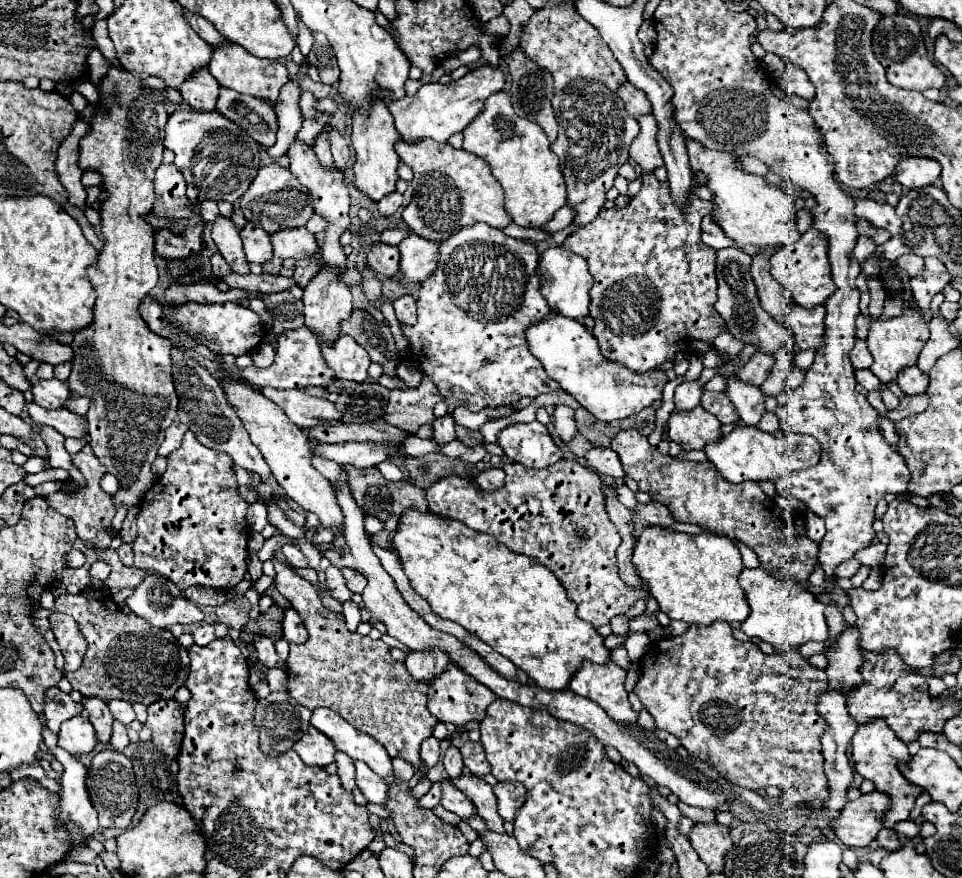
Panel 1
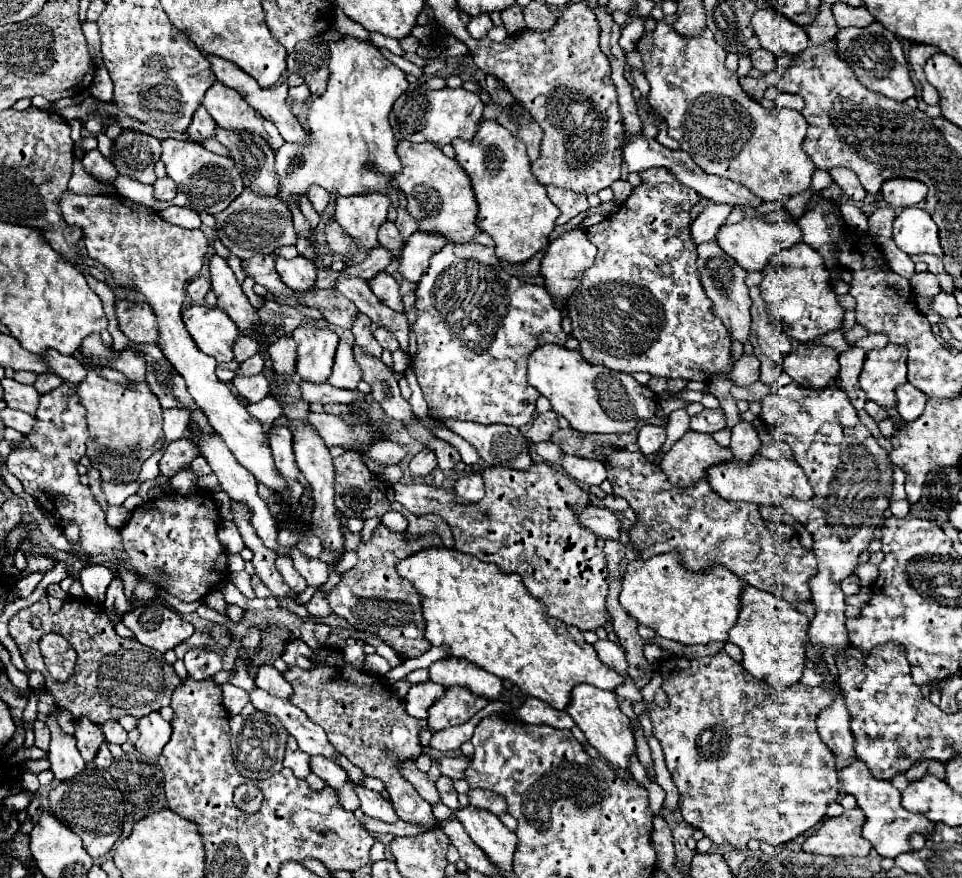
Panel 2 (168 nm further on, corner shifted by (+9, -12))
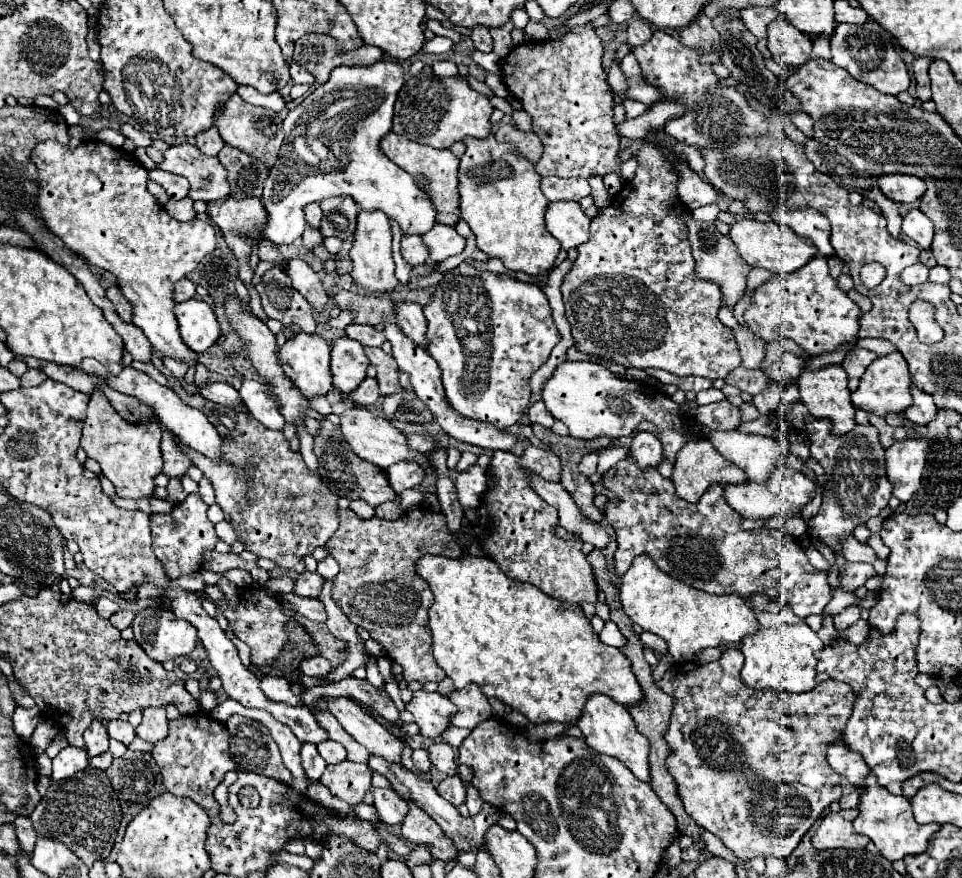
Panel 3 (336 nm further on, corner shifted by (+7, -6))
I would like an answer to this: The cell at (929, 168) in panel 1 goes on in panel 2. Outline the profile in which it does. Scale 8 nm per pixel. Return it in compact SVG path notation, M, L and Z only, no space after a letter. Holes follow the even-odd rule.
M892 178L882 184L884 200L896 210L920 204L926 198L926 192L926 184L912 178Z

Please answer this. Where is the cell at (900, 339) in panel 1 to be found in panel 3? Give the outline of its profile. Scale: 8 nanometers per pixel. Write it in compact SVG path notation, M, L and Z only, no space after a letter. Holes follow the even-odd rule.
M892 352L888 356L876 358L868 366L858 390L852 392L852 404L854 404L854 408L860 408L860 410L886 418L886 414L890 414L890 412L904 412L908 406L912 406L910 386L912 386L912 380L908 374L906 360L902 358L900 352Z

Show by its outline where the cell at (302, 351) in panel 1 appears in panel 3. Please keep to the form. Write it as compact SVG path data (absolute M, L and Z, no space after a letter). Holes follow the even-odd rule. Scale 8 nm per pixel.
M366 378L354 394L346 394L346 398L354 400L354 404L358 404L358 406L370 406L378 400L378 396L380 396L380 392L378 392L376 378Z

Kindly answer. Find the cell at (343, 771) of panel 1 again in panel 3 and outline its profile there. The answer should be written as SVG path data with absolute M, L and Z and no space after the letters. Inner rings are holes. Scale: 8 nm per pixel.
M310 742L302 744L300 754L302 754L302 766L304 766L304 772L306 772L306 778L312 780L312 782L320 780L324 768L326 768L326 762L324 762L324 758L318 754L316 744L310 744Z

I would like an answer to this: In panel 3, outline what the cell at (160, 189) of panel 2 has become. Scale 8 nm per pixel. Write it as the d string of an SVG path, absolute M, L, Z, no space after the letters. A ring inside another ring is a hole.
M154 168L154 170L150 170L150 180L160 184L166 190L166 194L170 196L170 200L182 200L182 198L188 196L190 184L182 176L164 172L162 168Z

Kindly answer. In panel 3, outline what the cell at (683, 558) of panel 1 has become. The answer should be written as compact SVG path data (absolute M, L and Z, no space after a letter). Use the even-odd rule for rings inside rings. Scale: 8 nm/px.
M646 554L634 558L632 568L624 574L620 584L620 600L632 622L642 626L642 630L666 640L668 650L676 662L690 662L692 654L704 648L736 644L744 636L756 634L760 628L744 598L730 594L702 594L700 590L694 590L684 582L662 574L662 570L658 570L658 566L654 566L652 558L646 558Z

